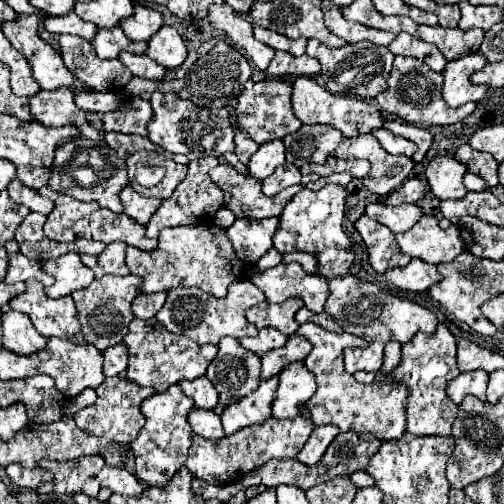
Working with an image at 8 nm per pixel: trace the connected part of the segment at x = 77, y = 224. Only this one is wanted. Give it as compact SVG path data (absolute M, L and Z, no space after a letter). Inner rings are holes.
M44 185L38 189L42 197L48 197L56 203L54 211L48 215L48 221L44 223L44 233L52 241L76 241L80 237L90 239L90 215L100 209L96 201L76 201L72 197L66 197L60 191L50 189Z

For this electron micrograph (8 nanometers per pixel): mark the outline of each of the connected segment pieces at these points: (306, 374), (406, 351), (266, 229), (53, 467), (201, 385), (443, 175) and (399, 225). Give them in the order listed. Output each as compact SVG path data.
M288 365L278 375L278 391L272 403L272 417L276 419L296 419L300 413L300 403L304 405L316 391L314 375L302 365Z
M444 323L432 335L416 333L412 341L402 345L402 359L392 373L376 373L376 379L392 377L408 387L406 399L406 431L412 435L450 435L454 417L458 415L458 405L446 395L446 383L458 377L456 367L456 339Z
M236 219L232 227L228 227L228 237L234 245L238 259L246 265L256 265L260 257L264 257L272 249L272 237L278 227L278 219Z
M82 457L76 461L50 461L48 471L52 473L52 493L86 493L90 497L98 495L98 471L104 467L102 457Z
M198 377L198 379L192 379L192 381L182 381L180 387L188 397L194 399L196 409L214 409L216 403L218 403L218 393L206 377Z
M452 155L448 157L434 157L426 167L426 179L432 193L438 199L460 199L468 191L462 183L466 173L466 165L456 161Z
M370 203L366 207L366 215L380 221L382 225L386 225L392 233L404 233L422 217L422 209L414 203L404 203L400 207Z

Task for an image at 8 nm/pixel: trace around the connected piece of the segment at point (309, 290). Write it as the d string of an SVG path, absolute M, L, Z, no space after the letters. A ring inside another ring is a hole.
M280 263L272 269L256 271L248 279L266 295L268 303L284 303L292 297L300 297L310 311L324 311L328 299L326 277L306 273L300 263Z

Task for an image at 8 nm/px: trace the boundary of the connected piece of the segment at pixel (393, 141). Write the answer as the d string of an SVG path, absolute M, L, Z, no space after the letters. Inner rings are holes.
M382 127L382 129L374 129L372 135L374 135L374 137L380 141L380 145L382 145L388 153L392 153L392 155L412 157L414 151L416 151L416 145L414 145L412 141L406 141L406 139L390 133L390 131L384 129L384 127Z

